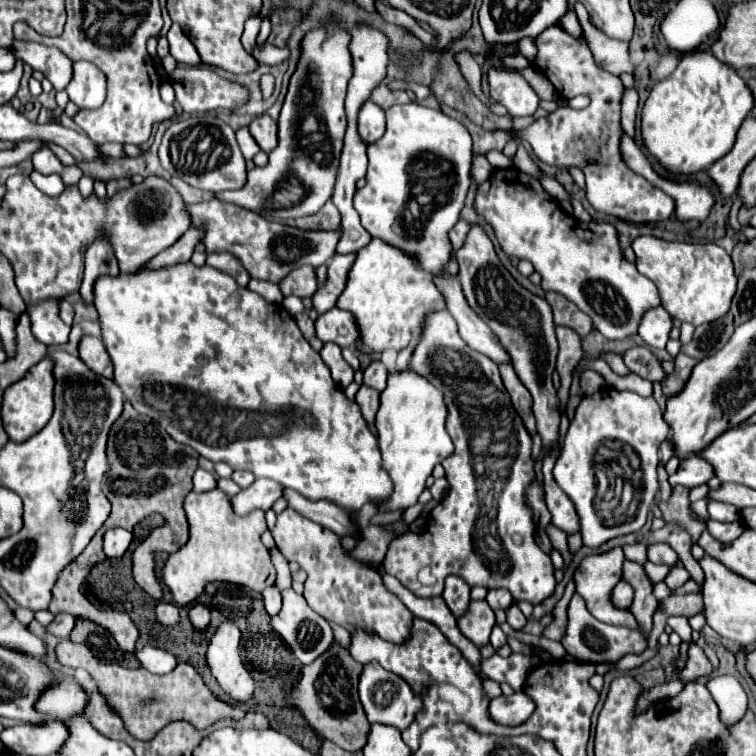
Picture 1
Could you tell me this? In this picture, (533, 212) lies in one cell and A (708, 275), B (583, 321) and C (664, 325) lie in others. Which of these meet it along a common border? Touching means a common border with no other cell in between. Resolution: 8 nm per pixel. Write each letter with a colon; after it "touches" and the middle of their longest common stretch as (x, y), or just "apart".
A: touches (650, 280)
B: touches (574, 304)
C: touches (643, 317)

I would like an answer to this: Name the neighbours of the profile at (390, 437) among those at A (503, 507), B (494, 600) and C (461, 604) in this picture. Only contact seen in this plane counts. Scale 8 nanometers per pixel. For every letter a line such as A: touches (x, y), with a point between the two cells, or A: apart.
A: touches (445, 405)
B: apart
C: apart

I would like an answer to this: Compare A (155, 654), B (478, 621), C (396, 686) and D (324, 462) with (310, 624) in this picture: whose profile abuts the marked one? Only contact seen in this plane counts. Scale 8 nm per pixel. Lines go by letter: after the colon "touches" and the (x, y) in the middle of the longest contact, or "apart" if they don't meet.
A: apart
B: apart
C: apart
D: apart

